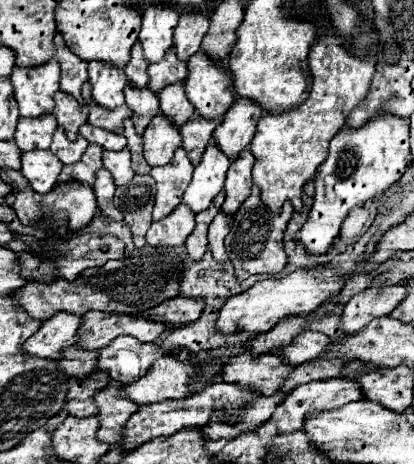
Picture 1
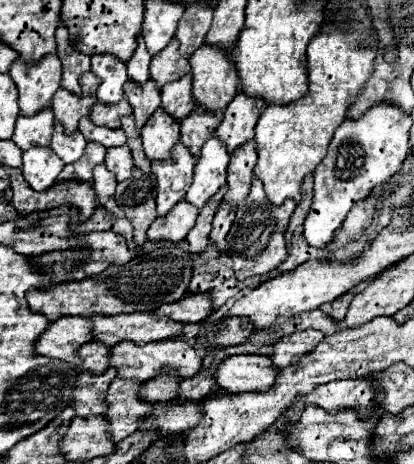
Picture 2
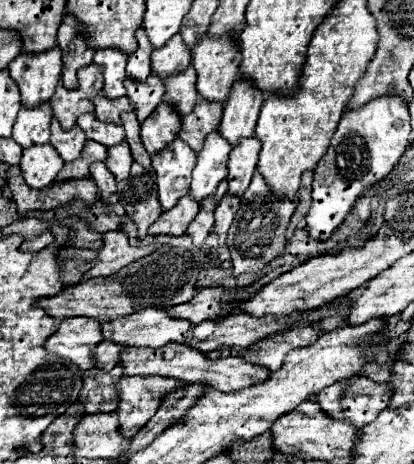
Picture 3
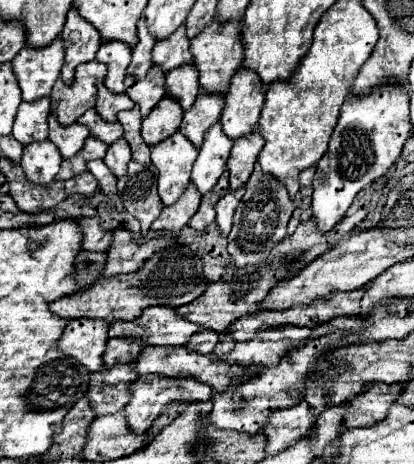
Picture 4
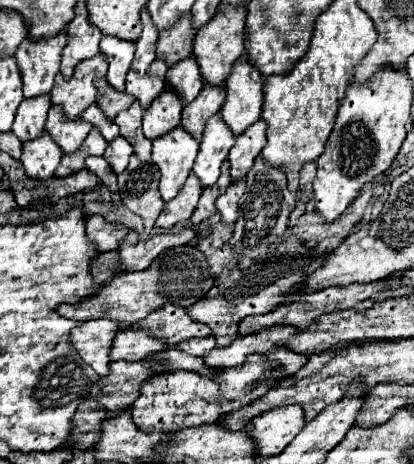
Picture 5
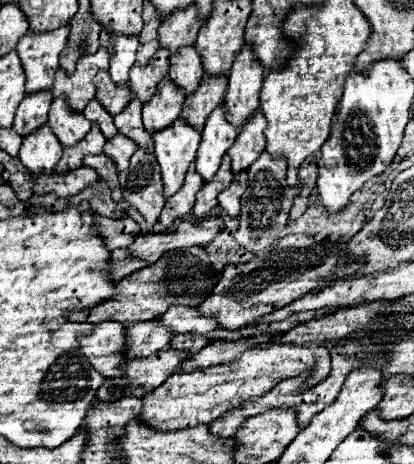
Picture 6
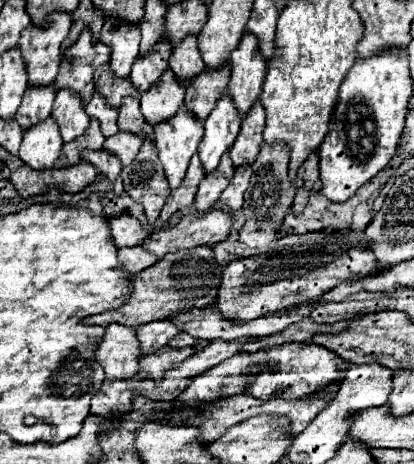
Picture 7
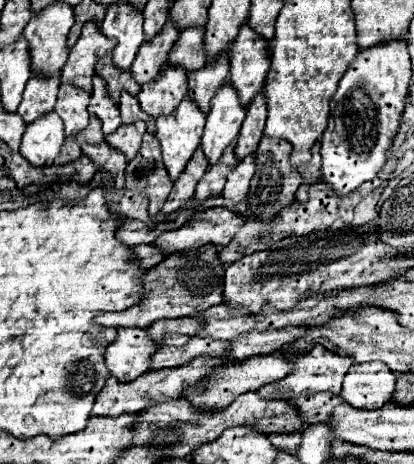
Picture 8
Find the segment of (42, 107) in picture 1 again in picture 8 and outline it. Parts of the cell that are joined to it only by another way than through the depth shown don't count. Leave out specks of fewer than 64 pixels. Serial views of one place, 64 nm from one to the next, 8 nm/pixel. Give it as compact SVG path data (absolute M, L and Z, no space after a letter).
M54 2L32 16L28 28L24 28L24 36L30 44L32 72L52 76L62 70L70 52L66 40L72 26L74 12L64 2Z

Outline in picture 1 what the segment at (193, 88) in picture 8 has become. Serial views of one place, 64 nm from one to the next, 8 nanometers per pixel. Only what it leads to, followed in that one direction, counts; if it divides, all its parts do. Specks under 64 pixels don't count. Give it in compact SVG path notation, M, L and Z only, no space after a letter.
M194 116L190 118L182 128L180 128L180 134L182 134L182 146L184 150L188 152L188 158L192 160L192 164L196 166L202 158L202 152L204 148L210 144L212 140L212 132L214 128L220 124L220 118L216 120L206 120L202 116Z

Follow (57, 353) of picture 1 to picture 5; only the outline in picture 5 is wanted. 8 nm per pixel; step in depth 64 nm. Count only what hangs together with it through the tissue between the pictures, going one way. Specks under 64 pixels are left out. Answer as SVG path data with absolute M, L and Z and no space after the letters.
M88 320L80 328L70 332L72 346L100 376L106 376L110 370L110 348L120 324L114 320Z

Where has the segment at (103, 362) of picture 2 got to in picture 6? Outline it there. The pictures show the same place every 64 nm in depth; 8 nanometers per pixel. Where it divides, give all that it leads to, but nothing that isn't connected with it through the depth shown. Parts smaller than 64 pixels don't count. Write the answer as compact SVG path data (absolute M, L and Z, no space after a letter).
M158 320L144 322L144 324L132 324L128 328L128 358L144 358L150 354L156 354L158 350L166 348L172 338L172 330Z

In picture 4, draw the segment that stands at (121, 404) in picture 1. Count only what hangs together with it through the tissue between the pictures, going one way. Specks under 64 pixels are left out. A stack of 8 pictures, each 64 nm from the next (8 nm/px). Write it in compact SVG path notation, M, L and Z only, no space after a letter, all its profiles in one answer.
M162 374L140 376L140 380L136 380L136 384L130 386L130 392L132 392L132 400L124 410L128 416L128 424L136 434L144 434L146 430L150 430L154 420L166 412L166 406L174 402L202 404L198 414L208 416L212 412L212 396L216 394L216 390L212 390L208 384L198 382L194 376L174 376L172 378L172 376L162 376Z

